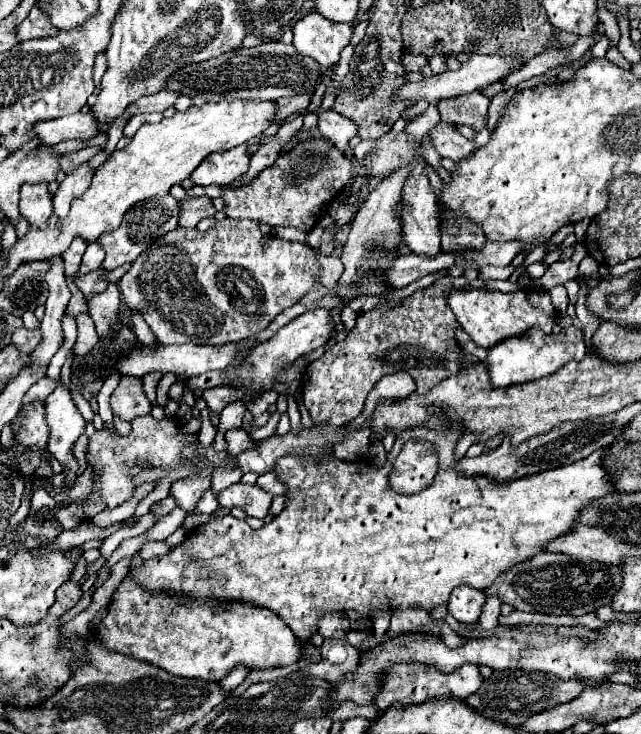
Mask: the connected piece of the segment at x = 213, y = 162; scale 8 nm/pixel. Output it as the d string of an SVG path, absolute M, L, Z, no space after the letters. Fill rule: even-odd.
M246 145L234 147L232 151L220 151L216 155L208 155L196 171L192 171L190 179L196 185L230 185L248 169L248 155Z

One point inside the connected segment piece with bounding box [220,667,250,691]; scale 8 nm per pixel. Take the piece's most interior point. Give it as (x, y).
(232, 680)

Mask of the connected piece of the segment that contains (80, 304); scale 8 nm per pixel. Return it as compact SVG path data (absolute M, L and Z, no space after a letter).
M67 277L66 282L71 291L71 298L67 305L66 314L76 317L80 313L87 313L88 307L86 305L84 296L80 290L76 290L74 279Z

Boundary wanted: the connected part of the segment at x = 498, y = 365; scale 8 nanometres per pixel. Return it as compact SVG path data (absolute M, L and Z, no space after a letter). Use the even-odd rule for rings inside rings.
M576 327L562 329L558 335L546 335L538 329L536 331L532 329L520 337L510 337L510 339L504 339L502 343L494 345L484 363L488 365L492 385L508 387L512 383L526 383L526 381L534 381L544 375L550 375L550 373L558 371L562 365L566 365L568 361L582 361L582 357L586 357L586 353L588 353L588 349L584 345L582 331Z

